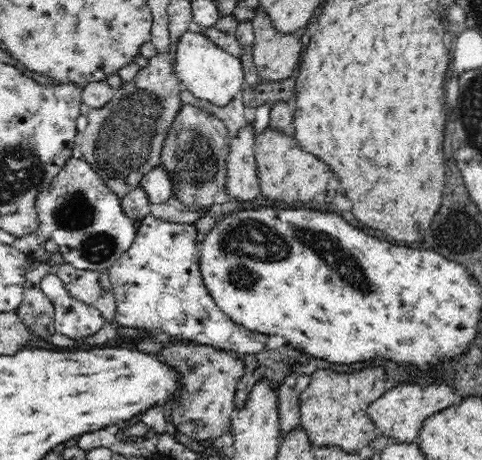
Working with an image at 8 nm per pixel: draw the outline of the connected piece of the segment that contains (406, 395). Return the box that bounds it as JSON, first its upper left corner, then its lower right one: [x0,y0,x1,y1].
[366,381,460,442]

